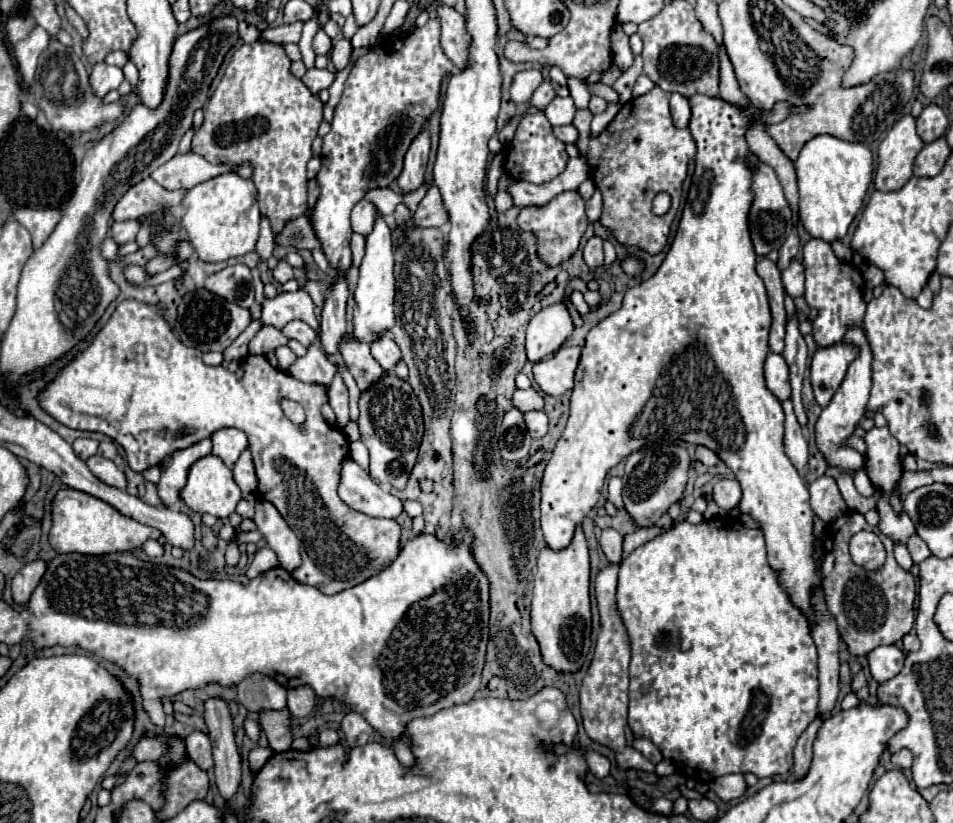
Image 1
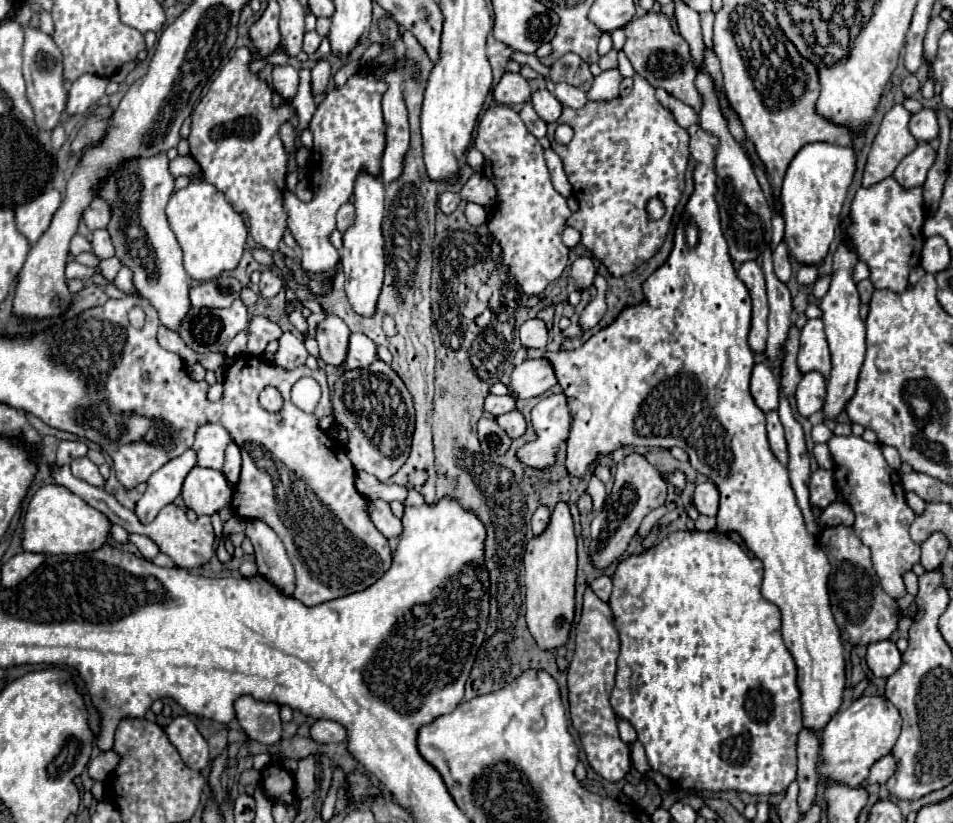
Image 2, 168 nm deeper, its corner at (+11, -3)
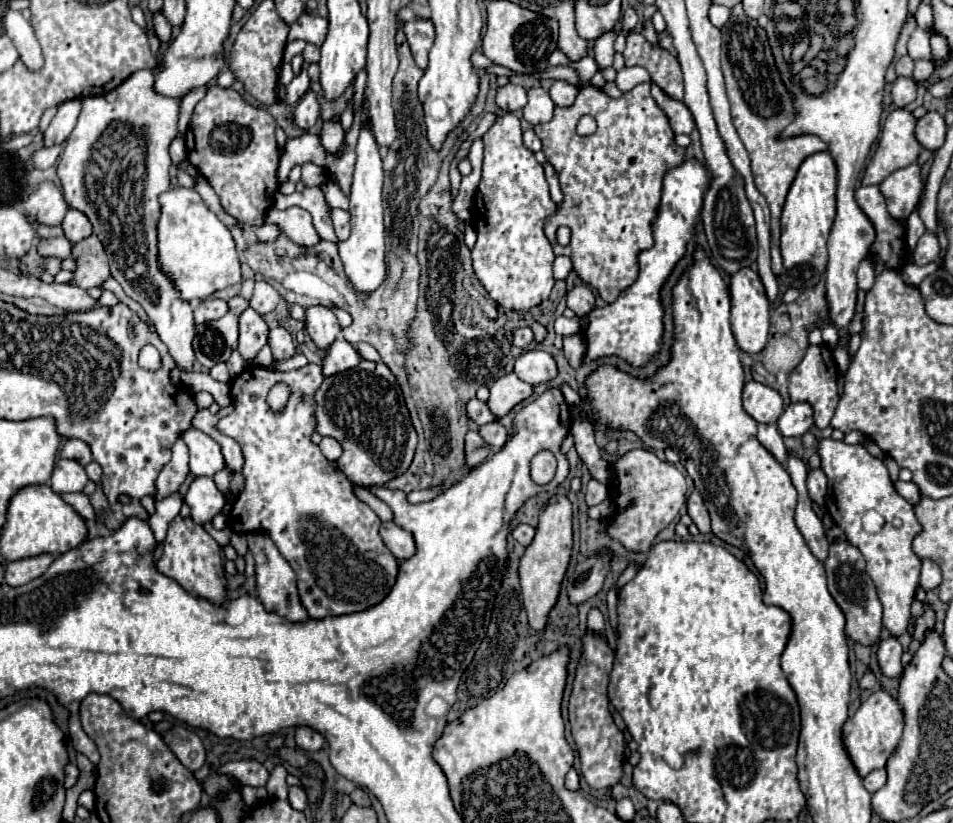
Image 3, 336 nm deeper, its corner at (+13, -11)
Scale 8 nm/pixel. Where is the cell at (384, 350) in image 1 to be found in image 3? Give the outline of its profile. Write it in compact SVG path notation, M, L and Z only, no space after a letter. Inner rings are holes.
M338 338L332 346L330 346L330 352L328 356L324 358L324 364L322 364L322 374L324 376L334 376L338 372L344 372L344 370L350 370L350 368L356 368L360 364L360 354L358 350L346 342L344 338Z

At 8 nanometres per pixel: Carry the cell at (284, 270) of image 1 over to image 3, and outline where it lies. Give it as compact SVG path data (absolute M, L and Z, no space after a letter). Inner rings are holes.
M256 282L254 288L254 296L250 300L250 306L258 312L258 314L268 314L272 312L280 302L280 294L276 288L272 288L268 282Z

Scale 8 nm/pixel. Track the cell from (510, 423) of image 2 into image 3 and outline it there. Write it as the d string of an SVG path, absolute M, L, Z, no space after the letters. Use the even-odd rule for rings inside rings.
M490 422L490 424L484 424L480 430L480 436L494 448L494 450L500 450L506 440L508 440L508 430L500 424L500 422Z

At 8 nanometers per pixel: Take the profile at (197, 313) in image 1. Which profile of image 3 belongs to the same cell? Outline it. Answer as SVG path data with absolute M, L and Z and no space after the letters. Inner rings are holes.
M228 312L218 320L196 326L194 354L202 366L212 368L218 362L226 362L236 346L238 346L238 316L234 312Z

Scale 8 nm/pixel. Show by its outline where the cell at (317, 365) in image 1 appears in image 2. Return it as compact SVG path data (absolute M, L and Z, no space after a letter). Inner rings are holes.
M284 332L278 340L278 352L274 354L274 362L286 370L292 370L304 364L306 358L308 358L308 350L302 338L294 336L292 332Z

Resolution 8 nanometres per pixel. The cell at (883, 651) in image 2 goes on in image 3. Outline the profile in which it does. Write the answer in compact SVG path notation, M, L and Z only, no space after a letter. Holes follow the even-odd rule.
M890 636L888 640L882 640L880 646L878 646L878 666L880 666L880 672L888 678L898 678L902 674L902 662L900 662L900 656L902 656L902 646L900 642Z

